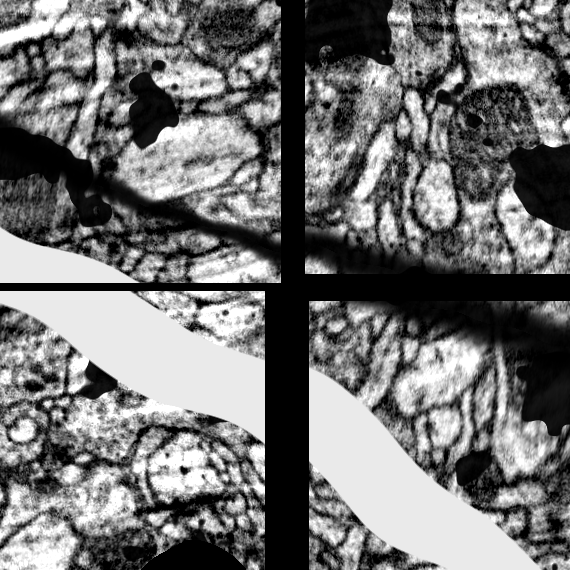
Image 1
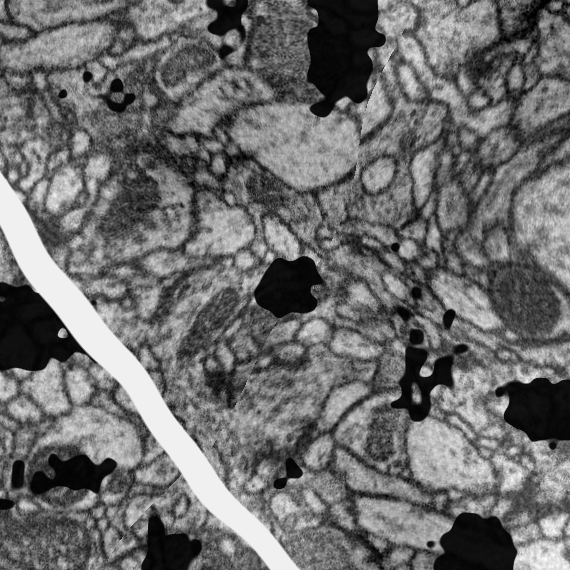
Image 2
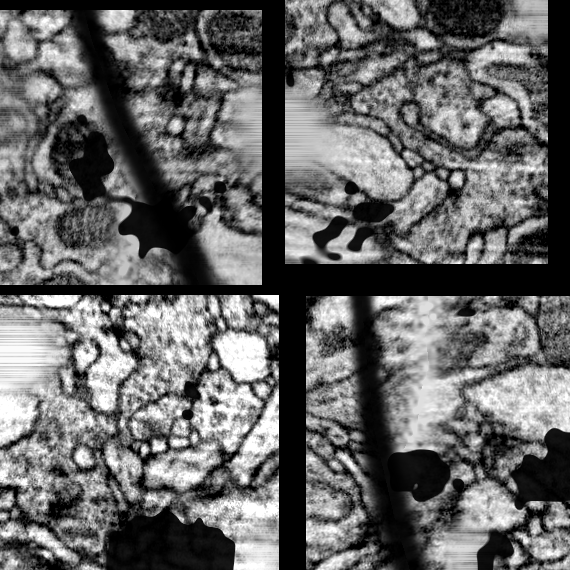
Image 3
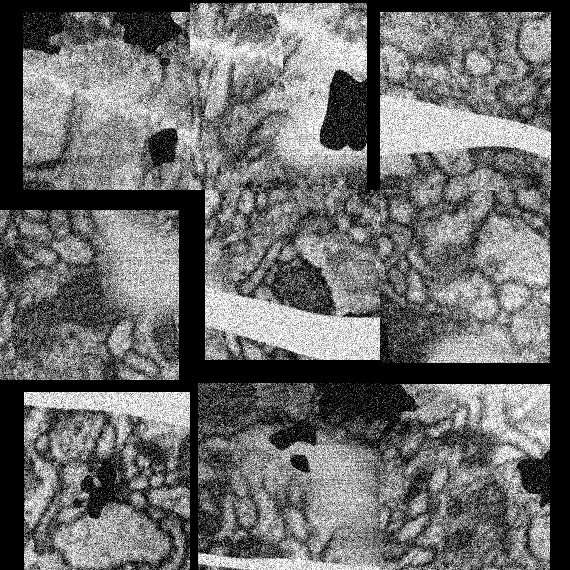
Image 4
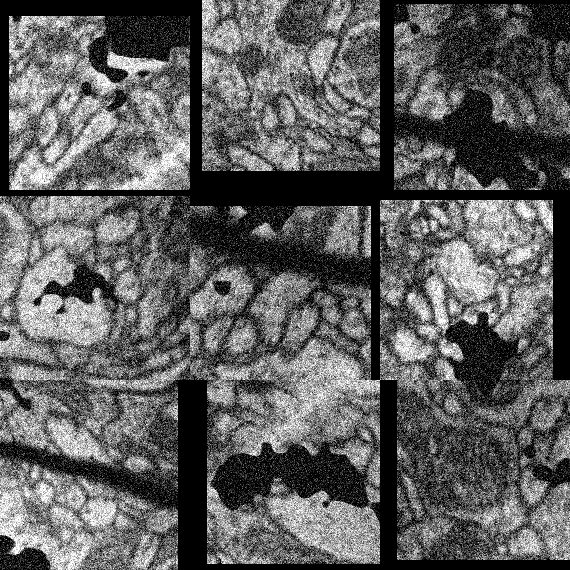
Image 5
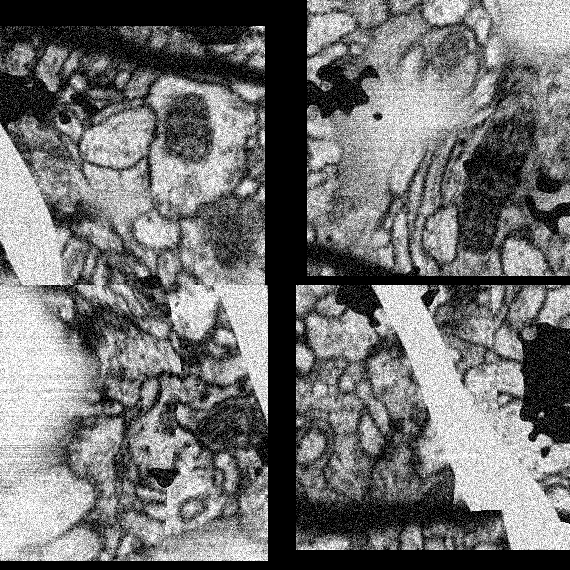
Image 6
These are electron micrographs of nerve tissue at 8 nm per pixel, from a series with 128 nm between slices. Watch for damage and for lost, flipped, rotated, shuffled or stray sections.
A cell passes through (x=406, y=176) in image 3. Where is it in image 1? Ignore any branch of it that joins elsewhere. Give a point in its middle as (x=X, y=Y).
(x=38, y=554)

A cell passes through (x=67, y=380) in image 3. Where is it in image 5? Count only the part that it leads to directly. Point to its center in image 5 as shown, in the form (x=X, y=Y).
(x=409, y=348)

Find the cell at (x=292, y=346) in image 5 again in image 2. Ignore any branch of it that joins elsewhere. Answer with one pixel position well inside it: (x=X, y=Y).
(x=82, y=389)

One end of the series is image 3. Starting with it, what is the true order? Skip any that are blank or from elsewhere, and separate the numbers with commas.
3, 2, 5, 4, 6, 1

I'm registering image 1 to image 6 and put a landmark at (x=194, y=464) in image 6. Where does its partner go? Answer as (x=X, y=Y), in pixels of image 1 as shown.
(x=198, y=450)

